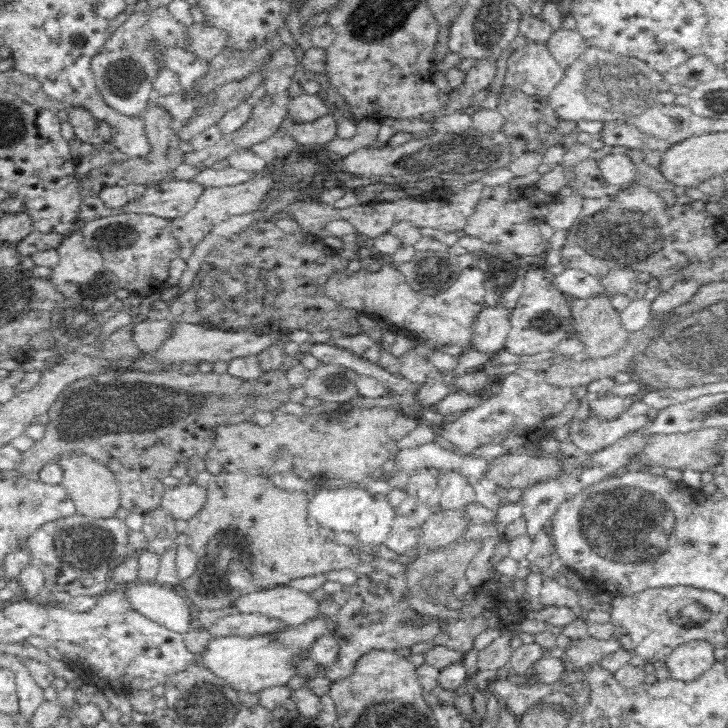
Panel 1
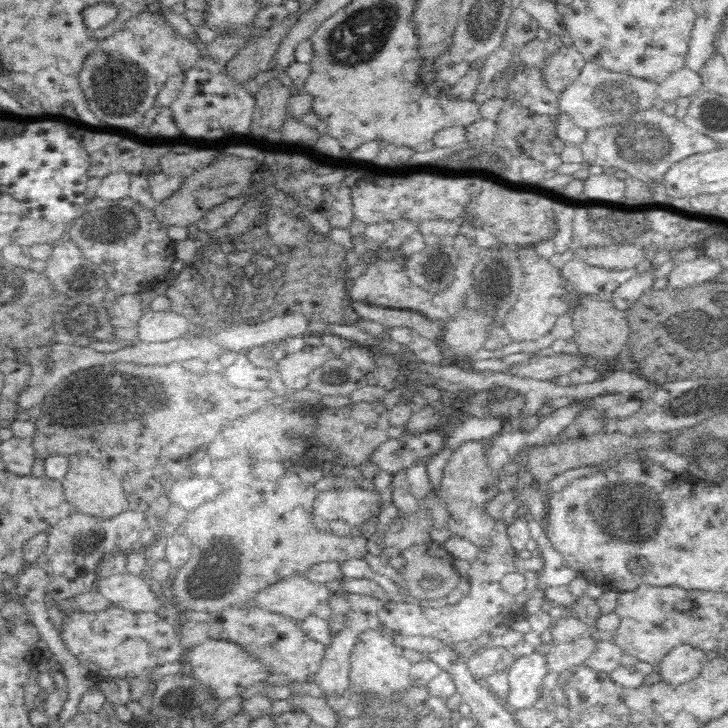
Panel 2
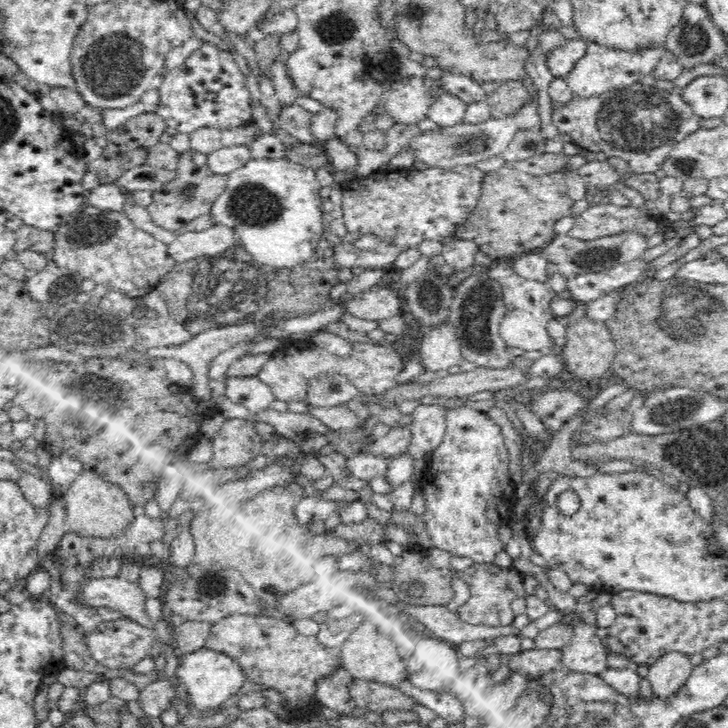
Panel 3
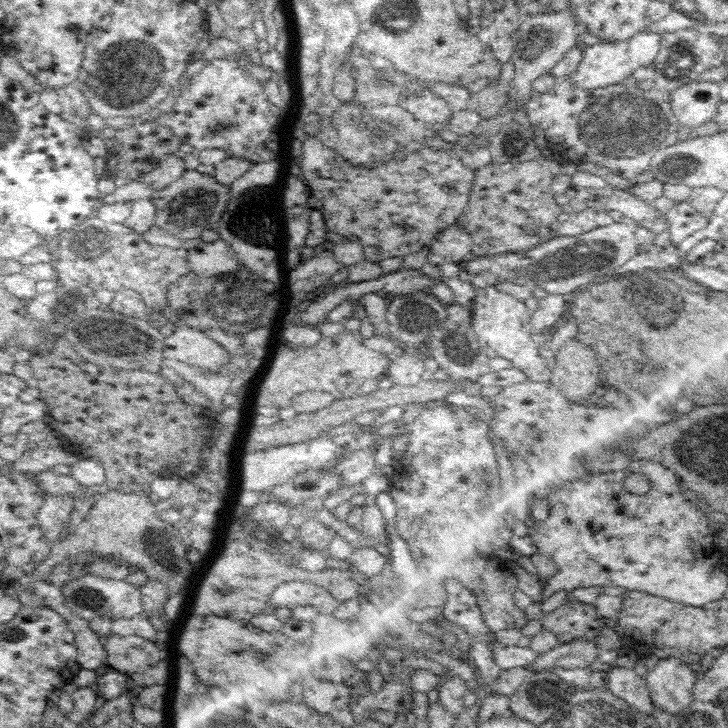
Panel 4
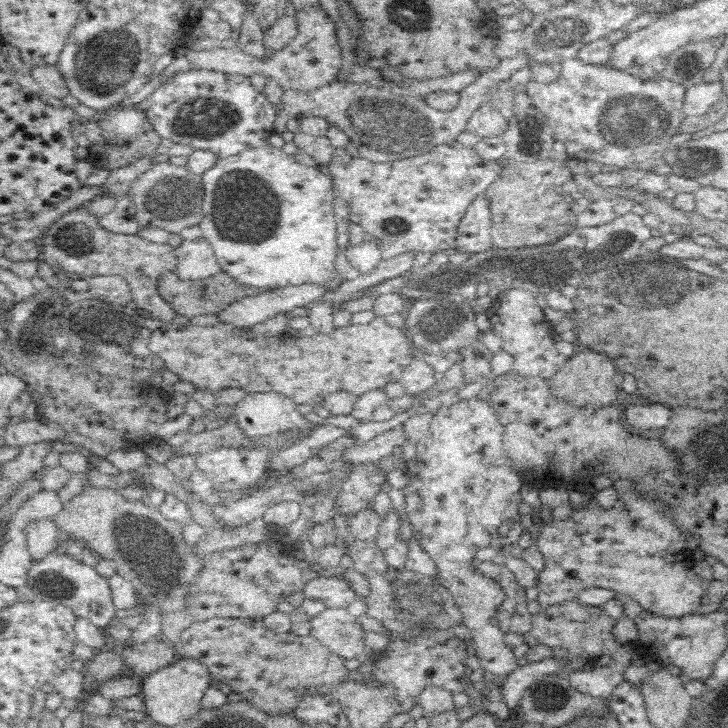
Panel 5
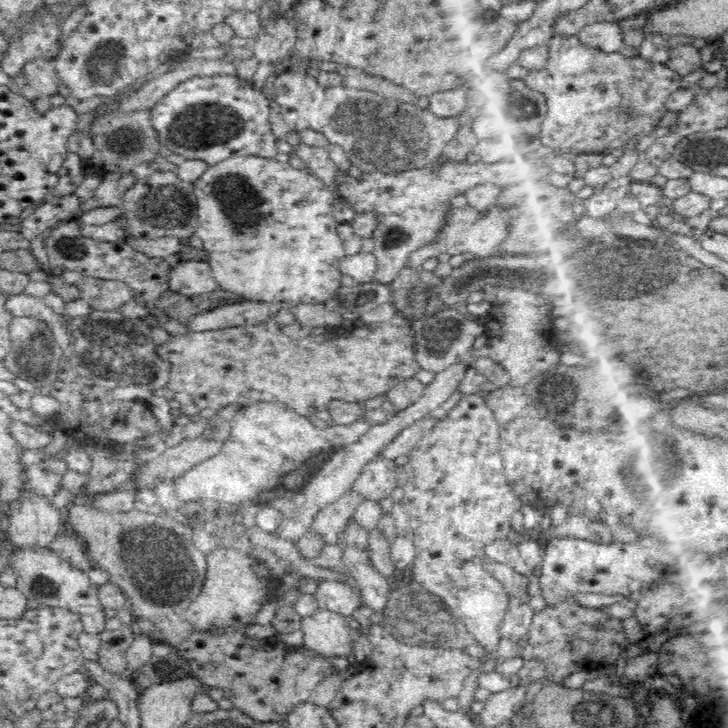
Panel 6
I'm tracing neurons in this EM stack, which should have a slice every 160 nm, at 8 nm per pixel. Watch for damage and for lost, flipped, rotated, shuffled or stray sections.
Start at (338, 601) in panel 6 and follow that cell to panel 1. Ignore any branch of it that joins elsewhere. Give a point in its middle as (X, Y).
(295, 607)

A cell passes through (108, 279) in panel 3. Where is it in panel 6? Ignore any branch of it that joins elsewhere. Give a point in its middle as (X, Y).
(148, 278)

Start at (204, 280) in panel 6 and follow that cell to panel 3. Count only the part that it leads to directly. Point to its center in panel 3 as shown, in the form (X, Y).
(208, 244)

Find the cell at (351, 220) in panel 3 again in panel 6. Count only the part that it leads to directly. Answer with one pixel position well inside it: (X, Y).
(412, 205)

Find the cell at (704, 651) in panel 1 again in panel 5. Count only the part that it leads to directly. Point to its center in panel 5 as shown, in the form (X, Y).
(669, 706)

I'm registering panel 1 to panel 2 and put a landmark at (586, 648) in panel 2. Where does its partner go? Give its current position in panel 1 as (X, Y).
(585, 652)

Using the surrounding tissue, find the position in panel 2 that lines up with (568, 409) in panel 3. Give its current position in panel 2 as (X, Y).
(575, 401)

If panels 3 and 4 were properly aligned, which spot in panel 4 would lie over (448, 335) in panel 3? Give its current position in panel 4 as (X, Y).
(430, 340)

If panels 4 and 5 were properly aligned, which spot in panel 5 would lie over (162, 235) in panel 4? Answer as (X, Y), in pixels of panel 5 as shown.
(152, 228)

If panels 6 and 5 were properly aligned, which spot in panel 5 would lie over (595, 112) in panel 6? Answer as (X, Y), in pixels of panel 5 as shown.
(598, 120)

